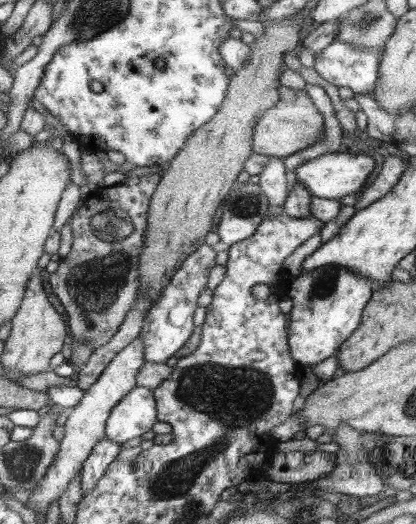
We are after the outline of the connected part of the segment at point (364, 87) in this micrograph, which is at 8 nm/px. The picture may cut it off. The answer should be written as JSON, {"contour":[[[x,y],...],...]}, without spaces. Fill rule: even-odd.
{"contour":[[[336,39],[315,55],[313,68],[338,87],[350,87],[354,93],[373,95],[380,78],[381,53],[382,47],[352,47]]]}

